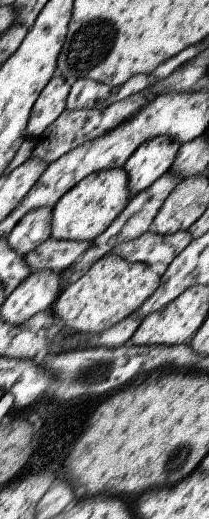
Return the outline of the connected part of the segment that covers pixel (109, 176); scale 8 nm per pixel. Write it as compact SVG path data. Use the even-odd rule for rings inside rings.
M124 167L93 172L65 192L53 206L51 236L58 240L91 242L114 222L130 199L129 178Z

